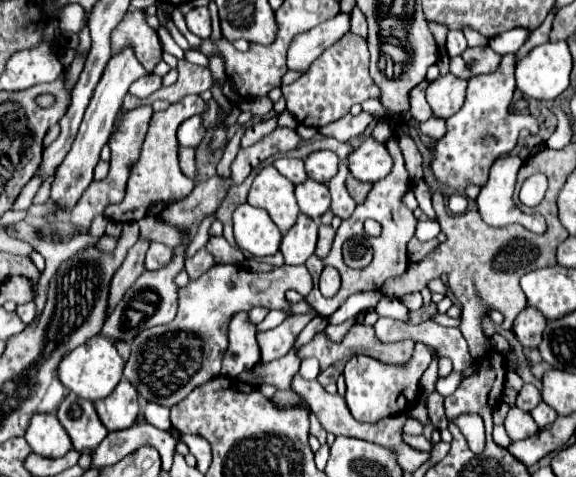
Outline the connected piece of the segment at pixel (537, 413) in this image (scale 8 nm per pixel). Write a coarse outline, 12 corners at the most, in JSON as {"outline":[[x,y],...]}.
{"outline":[[540,403],[532,409],[534,417],[540,429],[550,425],[558,417],[552,407]]}

